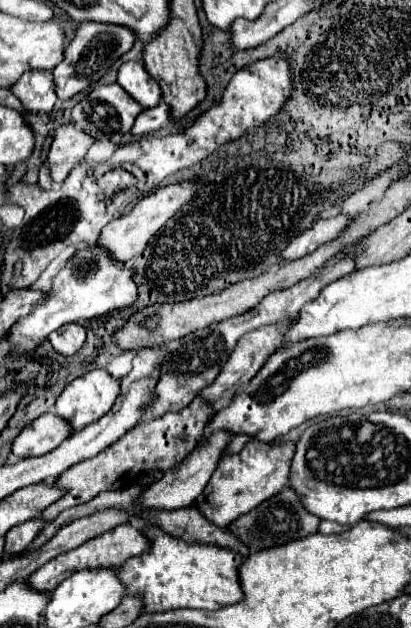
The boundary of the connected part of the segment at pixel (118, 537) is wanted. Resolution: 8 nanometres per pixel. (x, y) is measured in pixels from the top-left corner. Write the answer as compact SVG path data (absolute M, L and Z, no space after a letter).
M120 524L112 530L108 530L106 534L86 542L84 546L78 546L70 552L64 552L60 556L56 556L54 560L50 560L48 564L44 564L42 568L38 568L34 572L32 578L28 578L28 584L34 588L34 590L40 590L40 592L52 592L62 580L66 580L68 576L72 576L74 572L78 570L86 570L86 568L100 568L100 566L106 566L106 568L118 568L122 566L128 558L134 558L134 556L140 556L144 552L150 550L150 540L148 536L134 528L132 524Z

